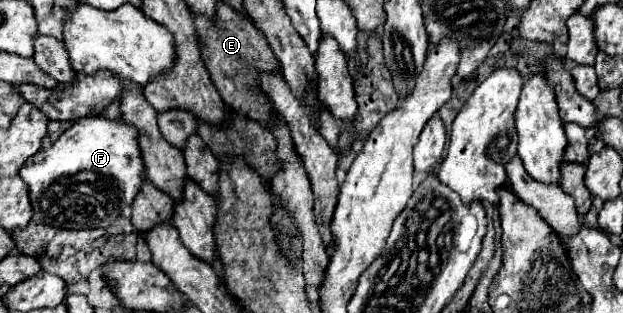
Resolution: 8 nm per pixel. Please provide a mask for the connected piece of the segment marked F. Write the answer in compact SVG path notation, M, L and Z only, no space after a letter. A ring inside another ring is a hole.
M88 115L78 119L70 129L66 129L50 149L40 149L32 155L20 169L20 177L30 187L30 199L36 219L44 219L48 225L62 227L108 227L116 217L132 205L134 197L140 193L144 181L144 161L138 145L138 131L132 125L124 125L120 119L110 121L100 115Z

